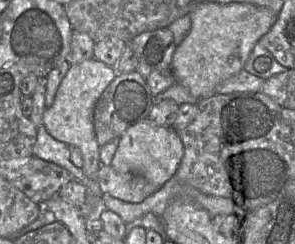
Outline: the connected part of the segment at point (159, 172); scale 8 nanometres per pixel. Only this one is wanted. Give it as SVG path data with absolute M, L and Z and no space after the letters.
M151 120L129 127L119 139L118 148L110 166L120 173L134 173L157 187L162 187L177 171L183 156L183 144L174 127L159 126Z

